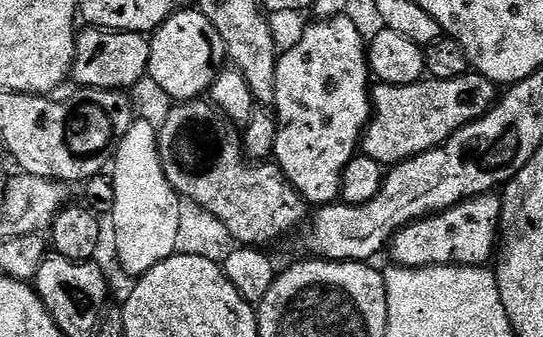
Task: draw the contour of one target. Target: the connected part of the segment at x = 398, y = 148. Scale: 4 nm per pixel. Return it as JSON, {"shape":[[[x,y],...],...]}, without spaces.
{"shape":[[[468,73],[453,81],[427,77],[413,85],[376,82],[370,92],[371,121],[363,133],[361,151],[380,165],[394,165],[440,147],[457,129],[480,119],[497,102],[496,84],[478,73]]]}

